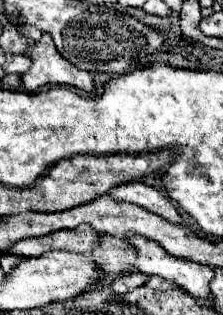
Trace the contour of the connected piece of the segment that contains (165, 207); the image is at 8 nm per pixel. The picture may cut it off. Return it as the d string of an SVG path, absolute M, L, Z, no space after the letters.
M127 182L111 188L109 196L115 202L133 202L153 214L159 214L161 218L175 222L175 224L185 224L173 202L165 196L163 190L155 190L143 182Z

